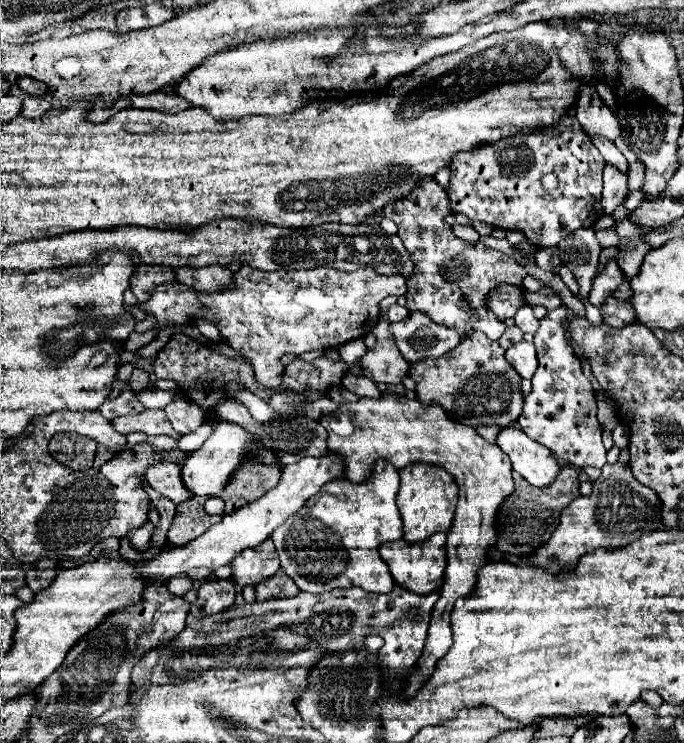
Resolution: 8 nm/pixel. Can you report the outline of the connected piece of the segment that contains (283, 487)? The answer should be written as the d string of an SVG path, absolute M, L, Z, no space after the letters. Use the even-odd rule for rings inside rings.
M325 454L321 458L301 458L297 464L283 468L279 484L273 490L269 490L265 496L261 496L255 502L249 502L247 506L235 510L233 514L223 516L219 524L211 526L205 534L195 538L193 542L185 546L173 546L171 550L163 550L151 562L143 562L139 570L143 574L149 574L149 578L153 580L157 578L157 582L161 582L161 578L163 582L167 582L175 574L189 572L191 568L199 568L199 566L217 570L219 566L229 564L231 558L235 558L235 554L239 554L241 550L255 548L263 540L267 540L271 532L277 526L281 526L289 516L293 516L313 494L317 494L321 486L337 478L343 478L343 462L339 462L339 454Z

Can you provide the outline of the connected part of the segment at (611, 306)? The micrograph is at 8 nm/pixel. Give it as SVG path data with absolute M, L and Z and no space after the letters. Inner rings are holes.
M607 298L607 302L603 302L603 306L601 306L601 318L605 324L609 324L613 328L623 328L623 326L635 322L635 312L629 302L617 300L617 298Z

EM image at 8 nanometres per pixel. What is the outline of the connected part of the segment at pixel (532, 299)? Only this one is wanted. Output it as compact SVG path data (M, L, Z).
M549 286L541 288L541 290L535 292L535 294L529 292L529 294L527 294L527 302L529 302L529 306L541 304L541 306L545 306L545 308L549 308L549 310L557 308L559 304L563 304L563 302L561 302L561 296L559 296L553 288L549 288Z

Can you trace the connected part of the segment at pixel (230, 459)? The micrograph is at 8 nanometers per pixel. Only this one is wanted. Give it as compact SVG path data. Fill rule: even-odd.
M221 422L221 424L215 426L215 430L207 438L207 442L197 452L189 452L187 458L181 462L183 484L187 486L187 490L193 496L217 496L217 494L221 494L221 490L229 482L229 478L235 472L235 468L241 466L241 460L245 458L245 448L247 446L255 446L255 454L257 454L257 458L261 462L277 464L275 454L271 450L263 448L263 444L261 444L261 440L257 436L253 436L251 432L247 432L245 428L241 428L237 424Z

